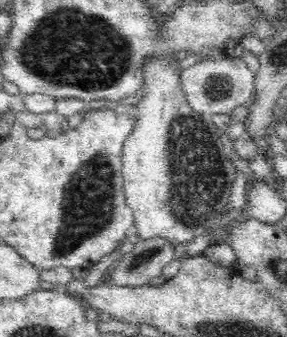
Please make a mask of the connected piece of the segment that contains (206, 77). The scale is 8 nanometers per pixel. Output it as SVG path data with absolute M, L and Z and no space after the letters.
M242 57L202 60L182 71L180 88L184 89L188 104L196 112L207 117L213 114L229 114L250 98L255 89L255 75Z

